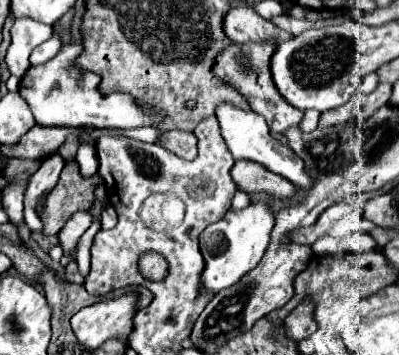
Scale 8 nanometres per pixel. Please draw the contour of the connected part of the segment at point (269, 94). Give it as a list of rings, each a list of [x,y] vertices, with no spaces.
[[[232,42],[226,50],[222,50],[222,54],[216,58],[216,66],[214,66],[214,74],[222,80],[226,80],[228,84],[236,86],[244,98],[248,100],[250,108],[258,114],[262,114],[270,126],[270,132],[276,134],[284,134],[288,128],[296,128],[300,126],[304,112],[290,106],[288,102],[284,102],[284,98],[278,94],[278,90],[274,88],[272,82],[272,74],[270,74],[270,56],[274,54],[274,42],[260,42],[260,44],[236,44]]]

